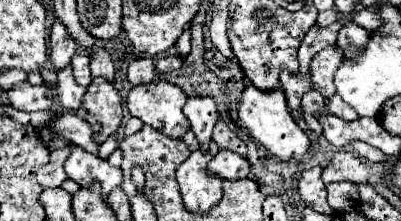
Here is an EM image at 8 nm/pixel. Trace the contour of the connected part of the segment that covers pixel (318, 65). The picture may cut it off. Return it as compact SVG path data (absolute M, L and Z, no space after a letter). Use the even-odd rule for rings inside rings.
M327 46L327 50L321 50L311 60L313 88L321 92L325 98L331 98L335 94L333 74L337 72L339 62L343 62L343 50L337 46Z

